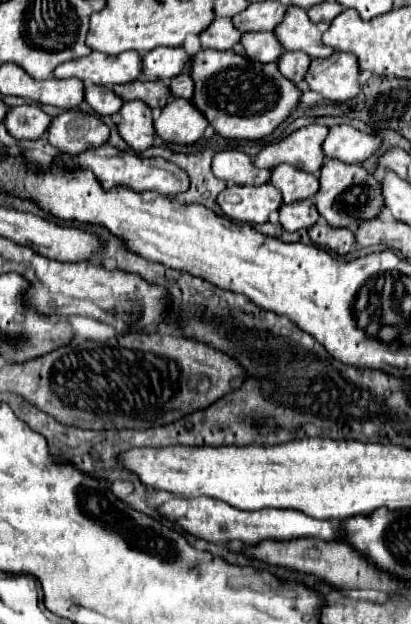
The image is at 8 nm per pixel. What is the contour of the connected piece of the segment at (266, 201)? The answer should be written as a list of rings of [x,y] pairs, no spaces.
[[[271,183],[257,187],[227,185],[215,201],[229,219],[253,225],[265,223],[269,213],[277,211],[283,203],[279,189],[275,189]]]

